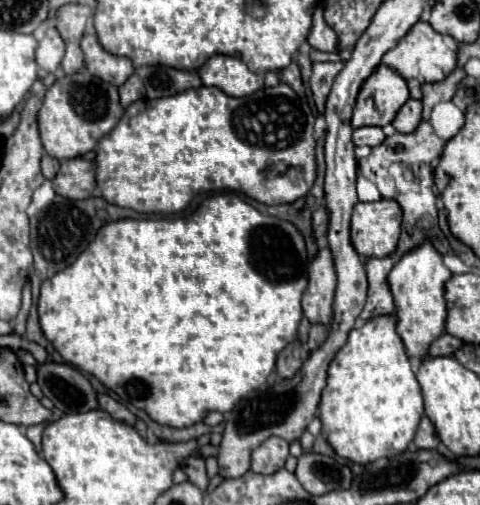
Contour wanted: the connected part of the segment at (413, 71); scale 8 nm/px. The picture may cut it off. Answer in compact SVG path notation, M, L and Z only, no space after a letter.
M417 22L399 40L399 44L383 56L383 64L397 70L405 80L417 78L421 84L439 82L439 80L447 78L455 70L455 66L457 66L457 50L459 50L459 44L451 36L435 32L427 22Z

